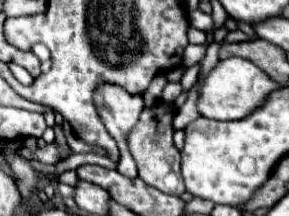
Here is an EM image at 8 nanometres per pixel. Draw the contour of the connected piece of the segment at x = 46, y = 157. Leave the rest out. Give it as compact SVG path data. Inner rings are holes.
M50 143L46 149L36 149L36 151L30 151L26 147L20 149L20 155L26 157L26 159L40 159L44 163L56 163L60 159L60 153L58 149L54 147L54 143Z

